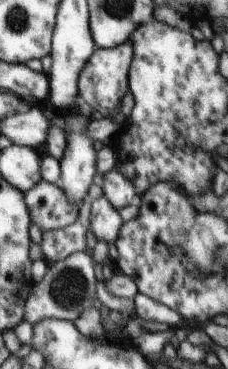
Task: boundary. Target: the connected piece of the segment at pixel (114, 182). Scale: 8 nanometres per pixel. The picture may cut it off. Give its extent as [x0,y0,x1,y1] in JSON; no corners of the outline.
[102,168,138,210]

